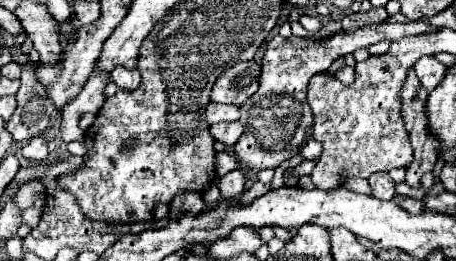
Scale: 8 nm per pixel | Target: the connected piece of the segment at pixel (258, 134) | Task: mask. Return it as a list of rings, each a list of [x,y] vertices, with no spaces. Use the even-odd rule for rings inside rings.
[[[411,21],[411,23],[381,23],[381,25],[371,25],[371,27],[361,27],[361,29],[355,29],[355,31],[335,31],[327,37],[327,41],[321,41],[317,37],[309,37],[309,39],[299,39],[299,37],[289,37],[289,39],[283,39],[279,35],[275,35],[273,39],[267,41],[265,45],[265,53],[263,53],[263,59],[261,59],[261,75],[259,75],[259,89],[255,91],[255,95],[251,95],[243,105],[241,105],[241,123],[245,127],[243,131],[243,137],[235,143],[235,157],[245,163],[249,167],[249,173],[259,173],[261,169],[269,167],[269,155],[273,151],[283,151],[287,149],[289,145],[303,145],[309,137],[311,137],[311,125],[313,125],[313,113],[311,113],[311,107],[307,105],[307,85],[309,85],[309,79],[315,75],[315,73],[323,73],[331,67],[333,61],[337,61],[339,57],[345,57],[345,55],[351,55],[355,53],[357,49],[361,47],[369,47],[377,41],[383,41],[383,39],[389,39],[389,41],[399,41],[401,37],[405,35],[427,35],[427,33],[435,33],[439,31],[439,27],[433,27],[433,25],[427,25],[425,21]]]

